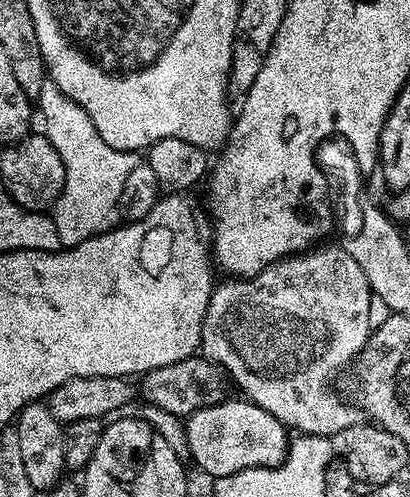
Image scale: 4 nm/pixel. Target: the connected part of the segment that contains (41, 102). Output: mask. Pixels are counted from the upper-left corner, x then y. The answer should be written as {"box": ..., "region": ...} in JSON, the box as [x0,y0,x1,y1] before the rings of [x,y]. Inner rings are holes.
{"box":[36,84,140,248],"region":[[[44,84],[36,99],[36,112],[42,115],[41,131],[48,142],[56,146],[60,162],[64,162],[64,190],[52,209],[54,225],[60,233],[62,248],[75,248],[80,242],[104,234],[119,223],[120,194],[124,182],[128,182],[128,174],[140,163],[140,156],[137,152],[121,152],[108,146],[108,142],[100,138],[100,130],[92,126],[92,118],[55,84]]]}

